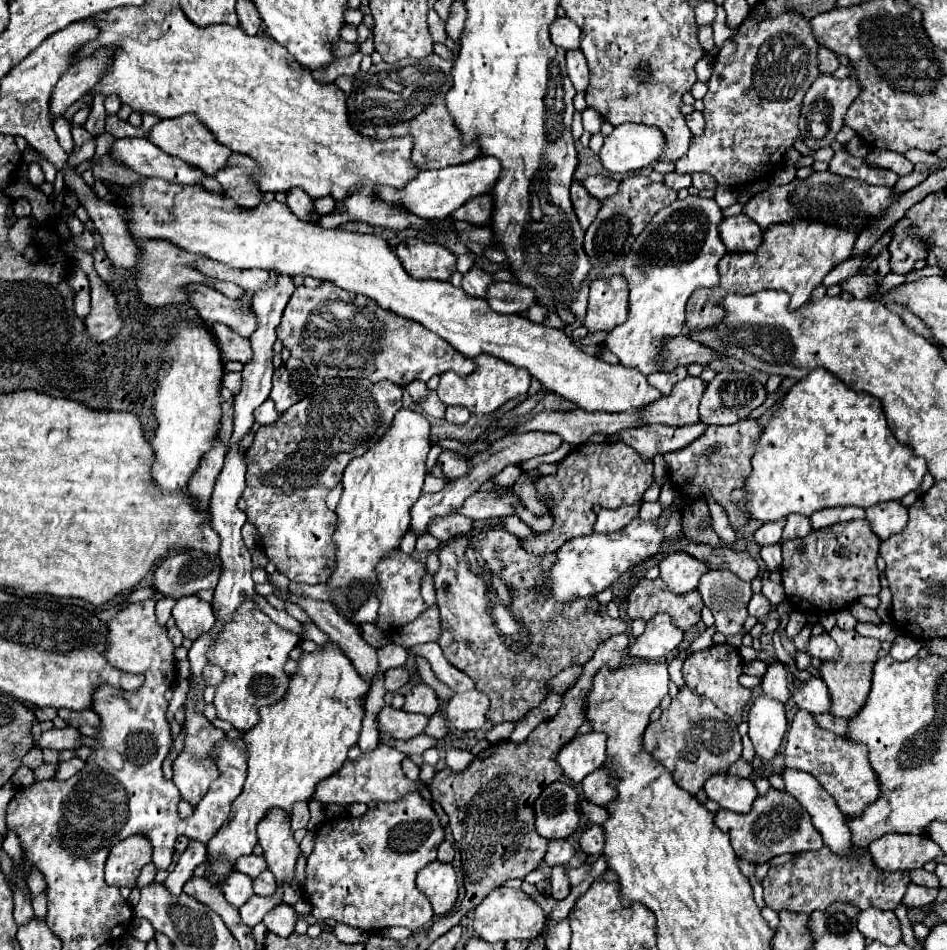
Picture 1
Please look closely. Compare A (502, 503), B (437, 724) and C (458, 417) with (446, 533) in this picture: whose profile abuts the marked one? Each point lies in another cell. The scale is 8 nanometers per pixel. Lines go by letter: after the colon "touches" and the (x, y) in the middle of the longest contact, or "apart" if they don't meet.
A: touches (465, 516)
B: apart
C: apart

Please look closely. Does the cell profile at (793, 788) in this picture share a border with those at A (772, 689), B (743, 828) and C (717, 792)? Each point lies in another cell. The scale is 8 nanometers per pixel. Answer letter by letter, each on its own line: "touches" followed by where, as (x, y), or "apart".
A: apart
B: touches (808, 813)
C: apart

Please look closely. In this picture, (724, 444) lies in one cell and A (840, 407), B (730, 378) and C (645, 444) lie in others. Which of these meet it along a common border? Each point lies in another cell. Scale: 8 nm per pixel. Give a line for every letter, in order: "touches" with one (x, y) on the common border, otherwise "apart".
A: touches (744, 479)
B: touches (727, 424)
C: touches (688, 444)

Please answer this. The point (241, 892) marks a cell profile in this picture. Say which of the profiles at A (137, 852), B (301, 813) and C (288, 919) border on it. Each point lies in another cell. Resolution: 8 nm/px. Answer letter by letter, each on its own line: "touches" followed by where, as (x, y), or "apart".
A: apart
B: apart
C: apart

